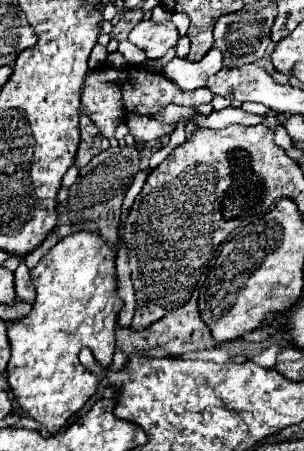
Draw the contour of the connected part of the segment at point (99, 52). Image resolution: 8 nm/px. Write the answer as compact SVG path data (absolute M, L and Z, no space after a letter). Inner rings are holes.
M100 34L100 38L98 38L98 42L96 42L96 48L90 52L90 58L88 58L88 68L90 70L94 70L94 68L98 68L98 66L104 66L106 64L106 56L108 56L108 52L106 52L106 44L108 44L108 34Z

